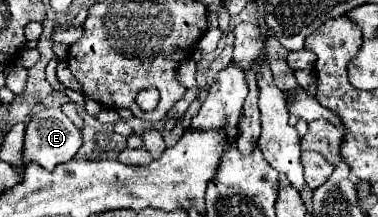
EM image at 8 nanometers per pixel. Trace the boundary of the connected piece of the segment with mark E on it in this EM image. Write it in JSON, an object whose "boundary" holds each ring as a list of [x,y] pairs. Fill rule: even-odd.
{"boundary":[[[45,108],[39,114],[35,114],[25,130],[25,146],[23,146],[23,160],[33,160],[41,164],[45,170],[53,170],[59,164],[69,162],[77,150],[81,148],[83,138],[81,130],[63,114],[61,108]]]}

